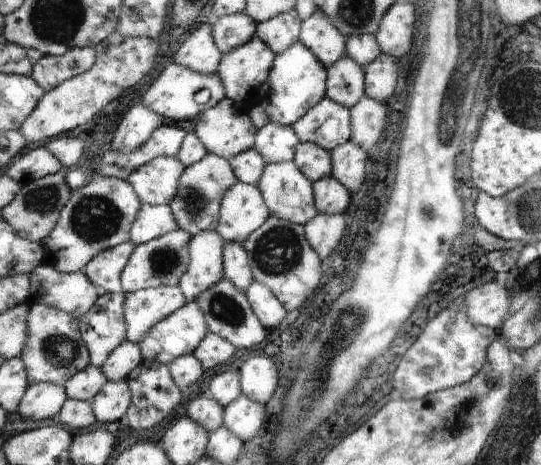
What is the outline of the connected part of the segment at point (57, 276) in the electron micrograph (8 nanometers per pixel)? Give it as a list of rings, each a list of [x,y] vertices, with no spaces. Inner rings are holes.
[[[44,262],[31,274],[32,302],[62,308],[78,320],[98,303],[103,294],[86,272],[62,272]]]

